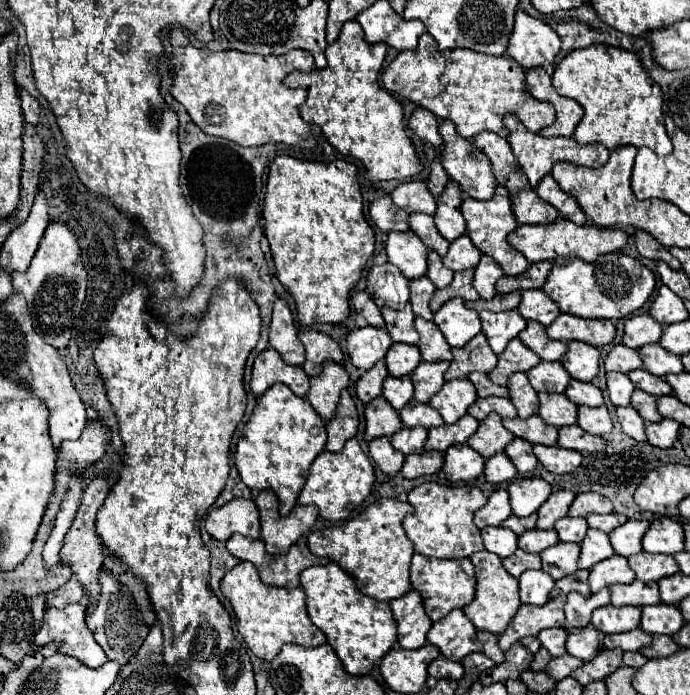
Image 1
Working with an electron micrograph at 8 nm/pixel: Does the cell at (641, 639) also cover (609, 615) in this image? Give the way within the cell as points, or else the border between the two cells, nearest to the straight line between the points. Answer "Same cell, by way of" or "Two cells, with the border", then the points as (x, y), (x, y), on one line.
Two cells, with the border (605, 635), (619, 634), (620, 632), (629, 632), (640, 627)

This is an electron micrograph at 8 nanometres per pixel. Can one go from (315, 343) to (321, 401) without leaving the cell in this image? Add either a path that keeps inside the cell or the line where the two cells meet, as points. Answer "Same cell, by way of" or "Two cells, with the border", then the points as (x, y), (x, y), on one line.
Two cells, with the border (310, 377), (314, 377), (318, 374), (321, 374), (325, 361), (334, 361), (336, 362), (336, 364), (342, 365)

